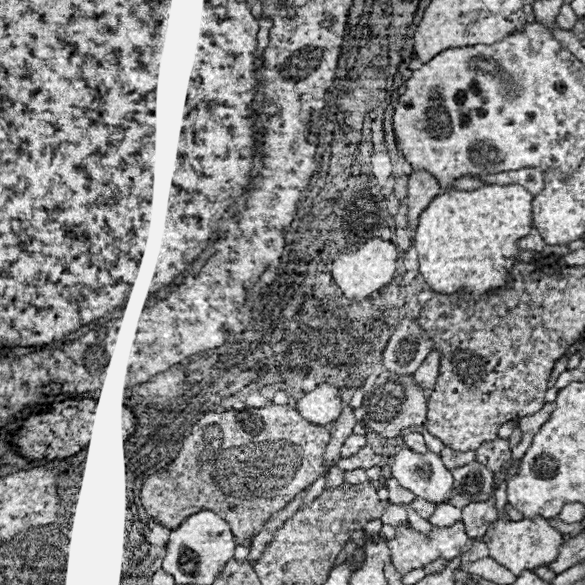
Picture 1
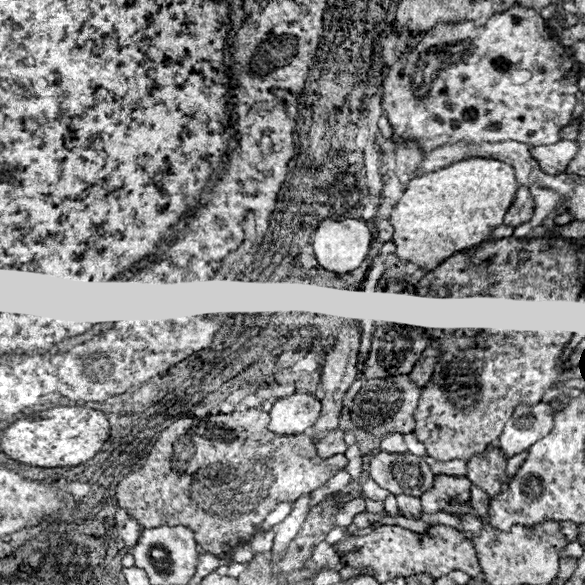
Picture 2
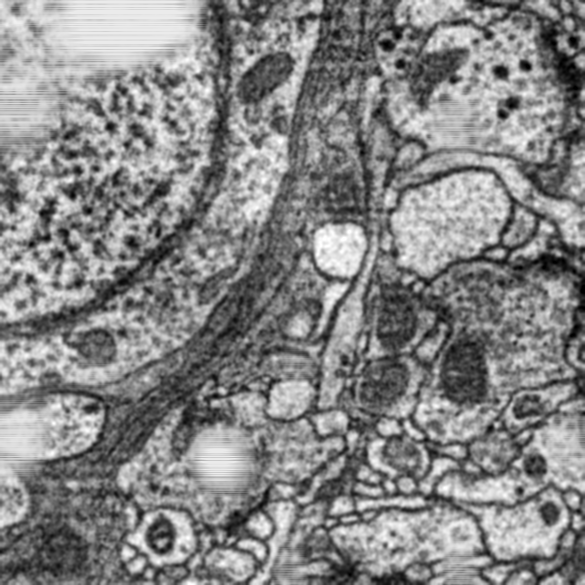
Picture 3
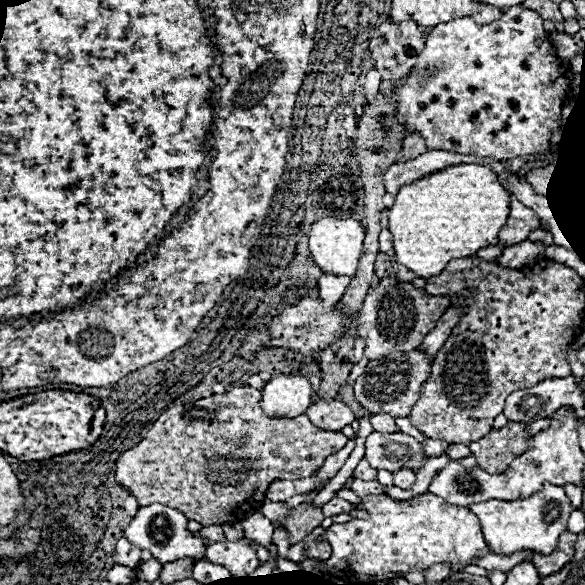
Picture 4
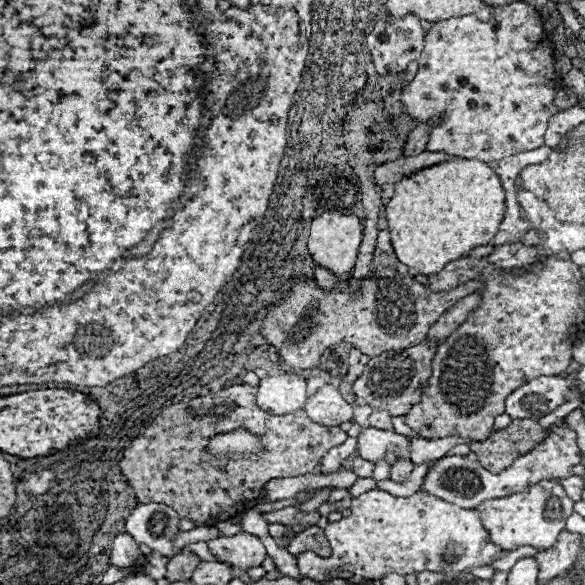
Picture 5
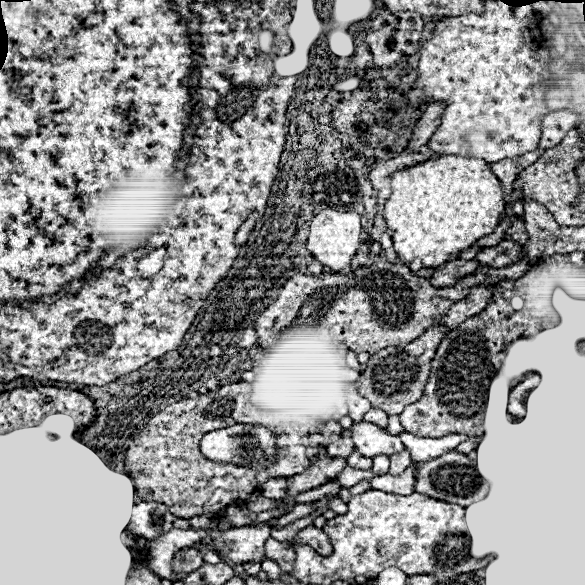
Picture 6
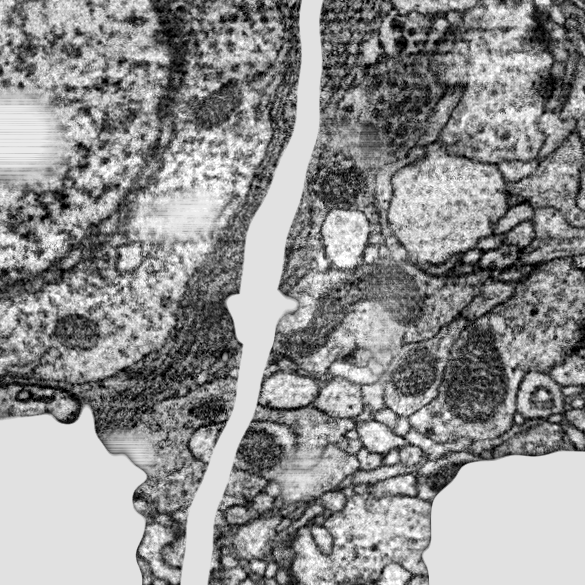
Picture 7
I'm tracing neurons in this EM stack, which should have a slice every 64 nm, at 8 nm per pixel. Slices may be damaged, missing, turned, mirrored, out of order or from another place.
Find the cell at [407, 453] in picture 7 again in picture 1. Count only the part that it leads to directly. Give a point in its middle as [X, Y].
[423, 507]

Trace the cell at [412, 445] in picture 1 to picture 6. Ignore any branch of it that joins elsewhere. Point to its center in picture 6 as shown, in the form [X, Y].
[379, 417]

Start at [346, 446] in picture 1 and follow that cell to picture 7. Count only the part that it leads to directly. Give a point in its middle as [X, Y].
[340, 400]

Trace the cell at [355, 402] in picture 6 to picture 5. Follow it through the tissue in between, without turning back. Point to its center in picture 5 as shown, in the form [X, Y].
[361, 411]

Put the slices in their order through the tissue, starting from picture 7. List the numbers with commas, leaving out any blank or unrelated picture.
7, 6, 5, 4, 3, 2, 1

